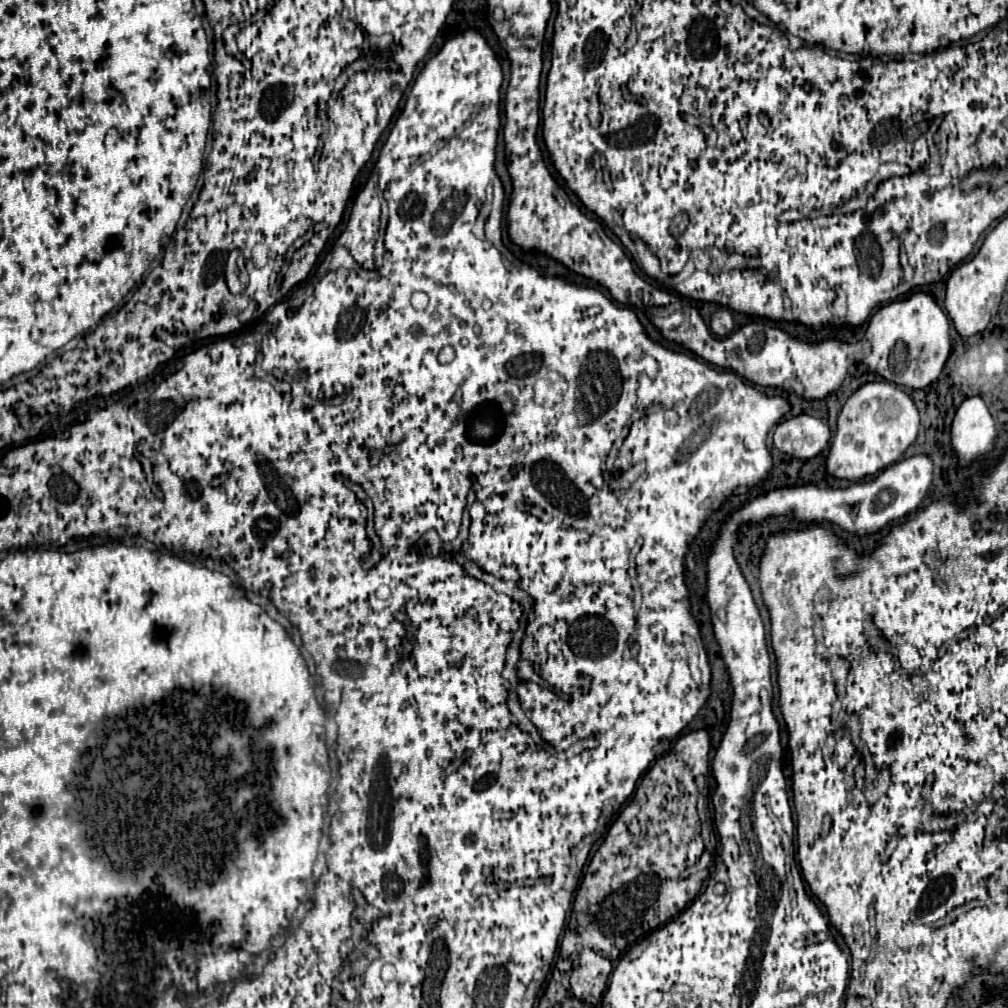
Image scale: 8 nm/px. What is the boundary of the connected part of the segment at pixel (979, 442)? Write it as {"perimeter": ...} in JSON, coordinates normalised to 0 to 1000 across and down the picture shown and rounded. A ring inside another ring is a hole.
{"perimeter":[[[973,394],[957,396],[951,402],[943,424],[945,447],[949,449],[951,457],[959,461],[983,449],[987,430],[989,430],[987,420],[975,396]]]}

